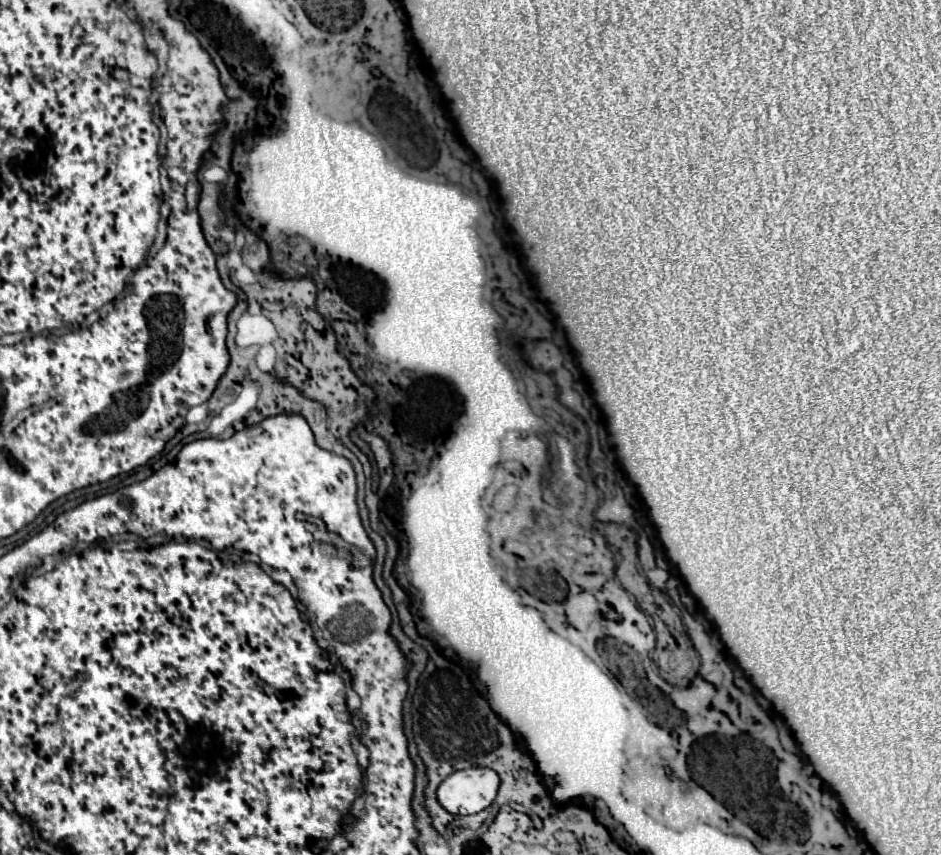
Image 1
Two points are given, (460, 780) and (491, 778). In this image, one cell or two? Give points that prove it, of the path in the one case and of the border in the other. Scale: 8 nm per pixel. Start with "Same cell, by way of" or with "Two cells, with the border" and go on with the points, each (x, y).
Same cell, by way of (475, 788)

